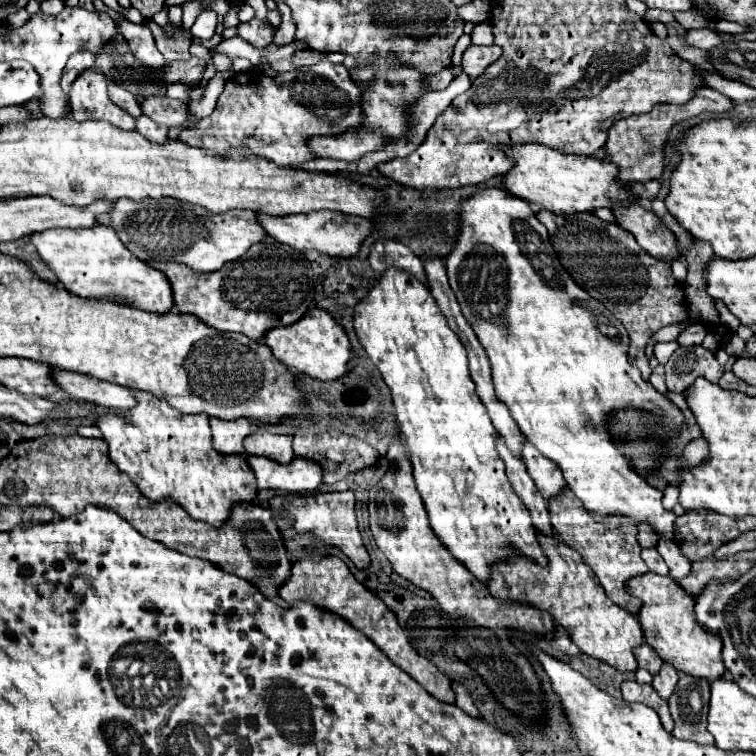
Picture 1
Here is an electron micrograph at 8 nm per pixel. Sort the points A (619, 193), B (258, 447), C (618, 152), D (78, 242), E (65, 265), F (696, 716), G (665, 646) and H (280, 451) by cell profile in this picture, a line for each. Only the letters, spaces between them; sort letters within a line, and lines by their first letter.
A
B H
C
D E
F
G

